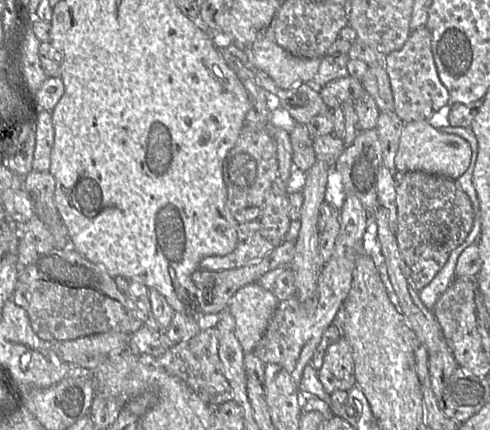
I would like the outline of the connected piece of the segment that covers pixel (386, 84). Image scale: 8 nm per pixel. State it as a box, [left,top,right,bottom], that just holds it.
[360,64,394,112]

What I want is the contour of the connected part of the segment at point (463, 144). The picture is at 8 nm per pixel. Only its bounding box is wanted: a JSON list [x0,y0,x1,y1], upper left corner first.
[395,120,472,179]

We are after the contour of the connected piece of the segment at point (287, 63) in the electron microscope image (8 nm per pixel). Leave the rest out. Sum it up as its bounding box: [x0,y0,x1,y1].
[249,30,321,89]

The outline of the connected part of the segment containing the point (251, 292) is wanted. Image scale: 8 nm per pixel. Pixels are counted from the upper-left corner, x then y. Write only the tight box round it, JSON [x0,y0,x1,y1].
[226,282,279,352]

